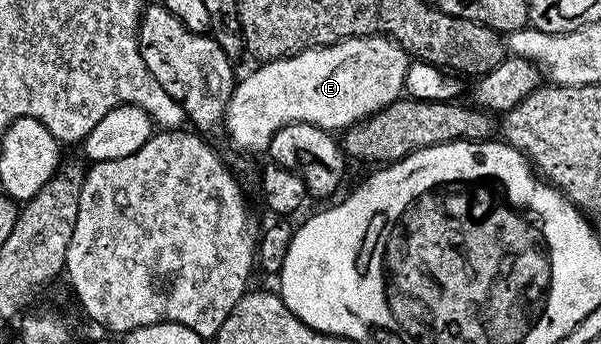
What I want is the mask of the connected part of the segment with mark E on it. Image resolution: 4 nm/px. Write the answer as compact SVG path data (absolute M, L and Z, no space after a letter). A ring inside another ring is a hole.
M347 37L332 45L322 45L319 49L306 49L294 53L291 57L282 57L276 61L262 62L247 78L240 80L227 104L227 114L223 125L227 137L239 149L247 153L259 153L270 150L271 140L283 125L309 123L318 129L342 131L348 125L379 113L387 105L400 100L405 83L405 71L409 64L409 54L390 37Z

